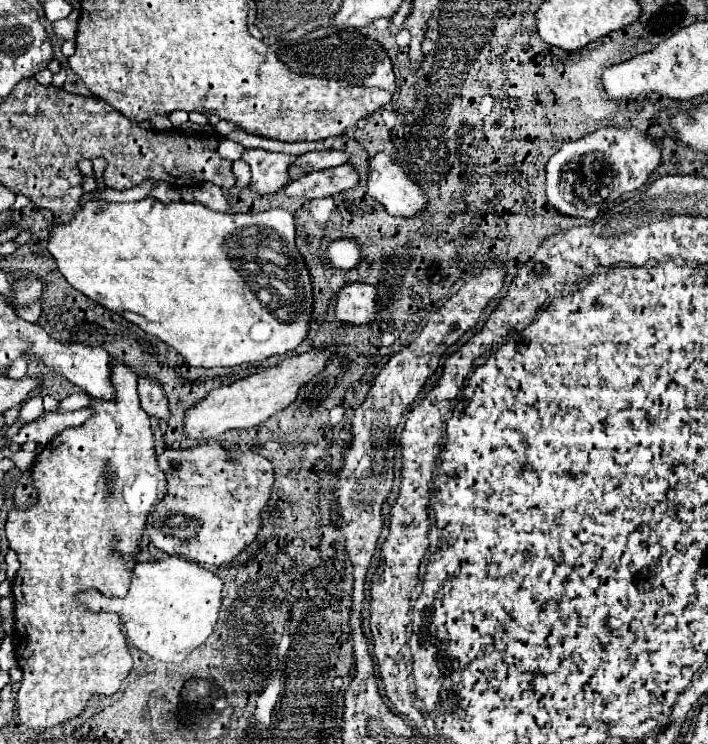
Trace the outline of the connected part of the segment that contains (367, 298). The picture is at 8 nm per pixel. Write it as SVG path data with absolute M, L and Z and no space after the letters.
M347 282L337 296L337 320L345 324L371 324L379 320L379 296L375 286Z

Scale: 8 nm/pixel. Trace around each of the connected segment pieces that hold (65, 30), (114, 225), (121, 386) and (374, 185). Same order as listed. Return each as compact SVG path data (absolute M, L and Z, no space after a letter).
M73 10L69 14L69 18L63 18L59 22L53 22L55 34L65 38L65 40L75 40L75 32L77 32L77 20L79 20L79 10Z
M143 198L131 204L113 204L103 200L93 200L83 206L83 210L73 218L71 224L59 224L51 230L51 240L47 250L57 262L59 272L63 278L79 292L101 304L103 308L123 316L127 322L139 326L145 334L151 334L165 342L167 346L175 348L189 366L199 368L215 368L215 366L241 366L249 362L259 362L277 354L285 354L295 350L309 334L311 314L313 314L313 282L307 270L307 264L301 252L295 246L295 218L283 208L271 208L261 214L227 214L215 212L205 208L203 204L189 204L189 202L173 202L161 204L155 198Z
M111 358L111 370L113 370L113 386L117 390L117 402L103 402L99 398L93 398L91 408L95 410L95 416L91 416L83 426L79 428L67 428L63 434L59 434L55 440L51 440L43 452L37 454L37 460L33 464L31 476L35 482L35 488L39 492L39 502L35 506L31 506L29 510L17 510L11 508L5 530L7 530L7 540L9 546L17 552L21 568L13 580L13 596L15 596L15 630L13 630L13 644L15 644L15 654L17 654L17 664L23 670L23 680L21 680L21 688L17 694L17 708L19 708L19 718L25 726L31 728L53 728L59 726L75 716L79 716L87 702L95 696L113 696L119 688L121 682L129 676L131 668L133 668L133 658L129 652L129 644L123 636L121 630L121 616L119 614L105 614L105 612L91 612L85 604L77 602L77 594L85 592L89 588L99 590L105 596L117 596L123 598L129 590L131 584L131 576L133 576L133 568L137 564L137 556L139 556L139 544L141 544L141 536L147 524L149 514L153 512L153 508L165 498L167 494L167 478L163 474L163 470L157 466L157 454L155 454L155 440L151 434L151 424L149 424L149 416L143 412L141 404L139 404L139 394L137 394L137 374L127 368L125 364L117 364Z
M384 152L373 156L371 160L367 194L383 204L391 216L413 218L419 216L427 206L427 196L422 188Z

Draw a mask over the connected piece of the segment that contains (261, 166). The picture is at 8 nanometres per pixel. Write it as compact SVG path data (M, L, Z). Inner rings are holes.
M247 148L243 152L243 160L249 162L253 172L251 190L257 194L275 194L289 182L289 168L295 162L295 156Z

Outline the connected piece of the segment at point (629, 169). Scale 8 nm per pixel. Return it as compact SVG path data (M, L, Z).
M613 126L599 128L585 138L563 144L561 150L551 156L547 164L547 200L555 210L559 210L559 214L595 220L601 212L609 210L617 200L643 188L649 176L661 166L661 162L663 158L659 144L645 132L639 132L637 128L613 128Z

